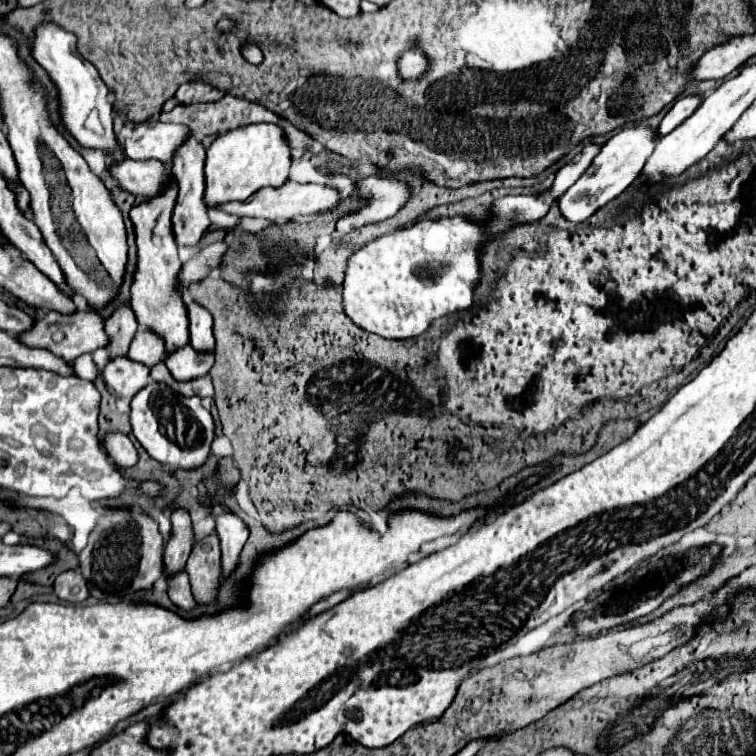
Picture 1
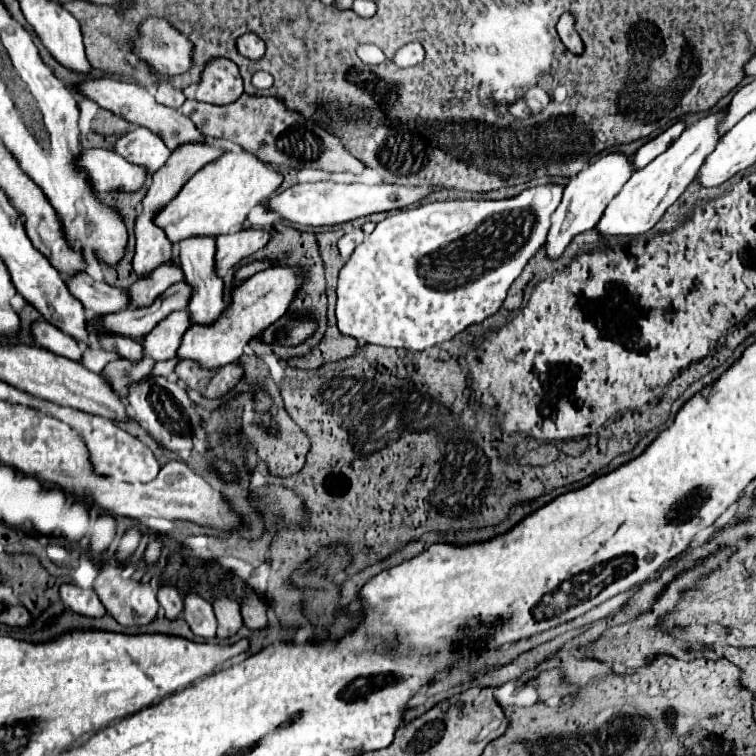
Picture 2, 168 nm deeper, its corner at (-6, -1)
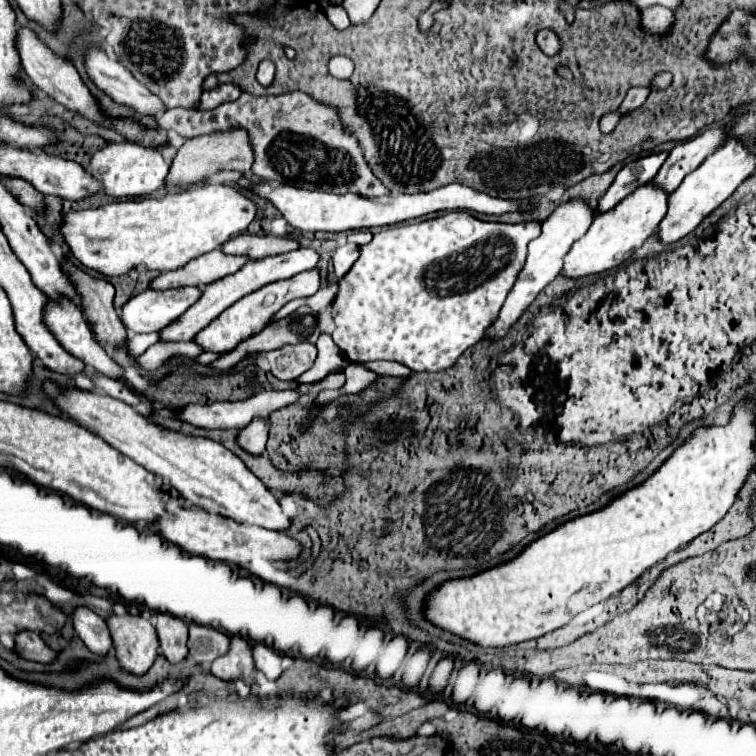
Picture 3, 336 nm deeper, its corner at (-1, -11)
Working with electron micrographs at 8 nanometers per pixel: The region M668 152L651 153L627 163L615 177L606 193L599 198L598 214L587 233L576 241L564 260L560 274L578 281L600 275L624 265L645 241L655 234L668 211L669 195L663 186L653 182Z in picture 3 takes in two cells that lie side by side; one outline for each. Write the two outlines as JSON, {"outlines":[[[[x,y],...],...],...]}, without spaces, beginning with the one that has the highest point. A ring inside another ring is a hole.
{"outlines":[[[[668,152],[651,153],[645,157],[639,157],[630,163],[627,163],[615,177],[606,193],[599,198],[597,212],[603,213],[613,209],[618,201],[622,201],[625,196],[636,190],[641,184],[653,180],[659,172],[659,168],[667,160]]],[[[650,180],[618,201],[613,209],[598,212],[587,233],[576,241],[565,257],[560,274],[581,281],[591,275],[612,271],[633,259],[635,252],[657,232],[668,211],[669,195],[663,186]]]]}

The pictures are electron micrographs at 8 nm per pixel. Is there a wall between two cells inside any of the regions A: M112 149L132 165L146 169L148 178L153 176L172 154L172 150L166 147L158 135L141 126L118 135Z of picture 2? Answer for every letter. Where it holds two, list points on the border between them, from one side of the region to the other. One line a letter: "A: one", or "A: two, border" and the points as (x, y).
A: one

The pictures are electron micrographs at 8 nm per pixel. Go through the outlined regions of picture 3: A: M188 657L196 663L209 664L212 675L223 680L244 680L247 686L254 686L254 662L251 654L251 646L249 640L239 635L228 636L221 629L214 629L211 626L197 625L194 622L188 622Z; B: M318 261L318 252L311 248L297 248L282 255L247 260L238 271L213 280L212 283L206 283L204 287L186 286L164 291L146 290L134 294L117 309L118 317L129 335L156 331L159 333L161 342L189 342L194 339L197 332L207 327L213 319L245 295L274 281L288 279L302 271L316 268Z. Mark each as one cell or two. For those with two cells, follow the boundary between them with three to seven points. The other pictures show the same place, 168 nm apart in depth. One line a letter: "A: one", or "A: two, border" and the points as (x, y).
A: two, border (230, 636), (227, 649), (210, 664)
B: two, border (202, 287), (201, 293), (196, 300), (159, 332)

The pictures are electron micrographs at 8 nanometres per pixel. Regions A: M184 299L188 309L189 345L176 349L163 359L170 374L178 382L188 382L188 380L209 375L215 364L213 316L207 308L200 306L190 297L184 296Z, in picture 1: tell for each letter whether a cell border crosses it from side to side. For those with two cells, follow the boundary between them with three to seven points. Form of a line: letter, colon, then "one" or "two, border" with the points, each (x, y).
A: two, border (189, 345), (196, 351), (212, 353)

